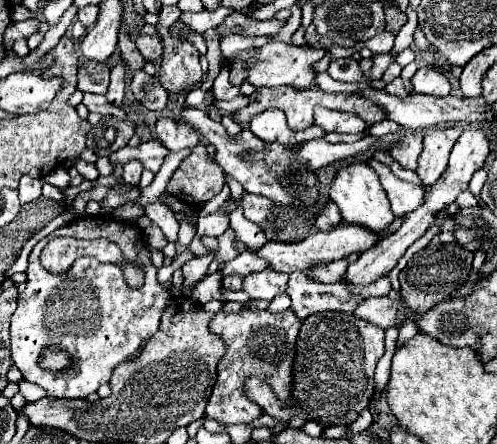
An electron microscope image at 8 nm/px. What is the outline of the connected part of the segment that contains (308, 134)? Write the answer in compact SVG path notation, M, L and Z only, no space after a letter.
M264 110L262 114L256 114L250 120L250 130L264 142L280 142L280 144L298 144L314 138L324 138L326 134L320 130L320 126L310 126L300 132L290 130L282 110Z

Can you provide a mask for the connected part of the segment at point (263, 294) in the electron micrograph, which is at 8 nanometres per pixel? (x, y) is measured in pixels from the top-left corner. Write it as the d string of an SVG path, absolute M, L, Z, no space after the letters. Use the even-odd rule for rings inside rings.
M264 270L244 278L244 292L254 300L272 300L274 296L286 292L288 274L274 270Z

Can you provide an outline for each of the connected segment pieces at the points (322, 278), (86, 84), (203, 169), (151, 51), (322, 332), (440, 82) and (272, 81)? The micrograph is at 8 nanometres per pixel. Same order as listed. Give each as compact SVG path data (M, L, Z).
M336 260L336 262L330 262L330 264L322 262L322 264L314 266L314 270L310 270L308 278L323 284L332 284L342 278L346 268L348 268L346 260Z
M84 60L78 70L78 90L92 94L106 94L110 84L110 66Z
M200 142L192 154L178 166L166 192L190 206L202 206L214 198L224 186L222 168L206 156L206 146Z
M146 34L136 36L136 44L144 58L156 60L156 62L158 62L158 58L162 58L162 44L160 44L158 36L146 36Z
M316 314L302 322L296 338L294 356L294 392L298 408L286 406L272 394L270 386L254 376L246 378L246 398L258 404L264 414L290 422L292 418L314 420L322 428L352 424L368 406L374 394L374 370L384 356L384 330L356 318L354 314Z
M418 68L418 72L412 78L412 86L418 94L428 96L448 96L450 94L450 82L448 78L436 70L436 68Z
M268 42L262 48L258 48L258 58L254 58L254 66L250 66L250 74L246 76L246 82L250 82L254 88L276 88L276 86L294 86L298 90L310 88L314 84L314 72L312 64L322 58L322 52L318 48L298 48L294 44L284 42Z

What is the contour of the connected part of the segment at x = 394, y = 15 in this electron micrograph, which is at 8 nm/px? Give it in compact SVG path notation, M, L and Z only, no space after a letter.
M390 8L390 16L386 16L386 30L390 34L398 34L398 30L406 24L406 14L398 8Z

